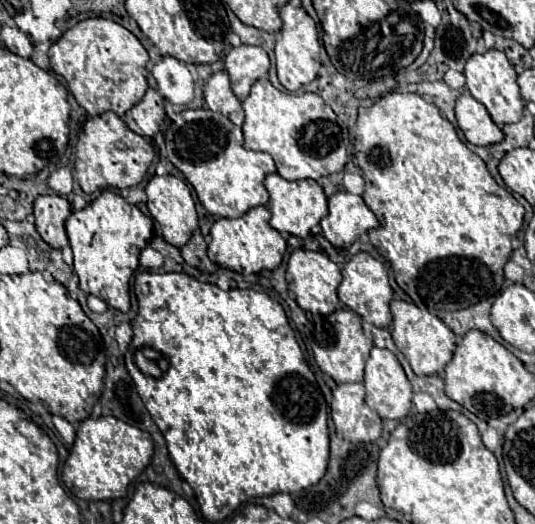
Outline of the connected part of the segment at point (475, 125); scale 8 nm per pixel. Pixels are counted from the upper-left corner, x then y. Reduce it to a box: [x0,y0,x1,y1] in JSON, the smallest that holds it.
[456,93,504,147]

